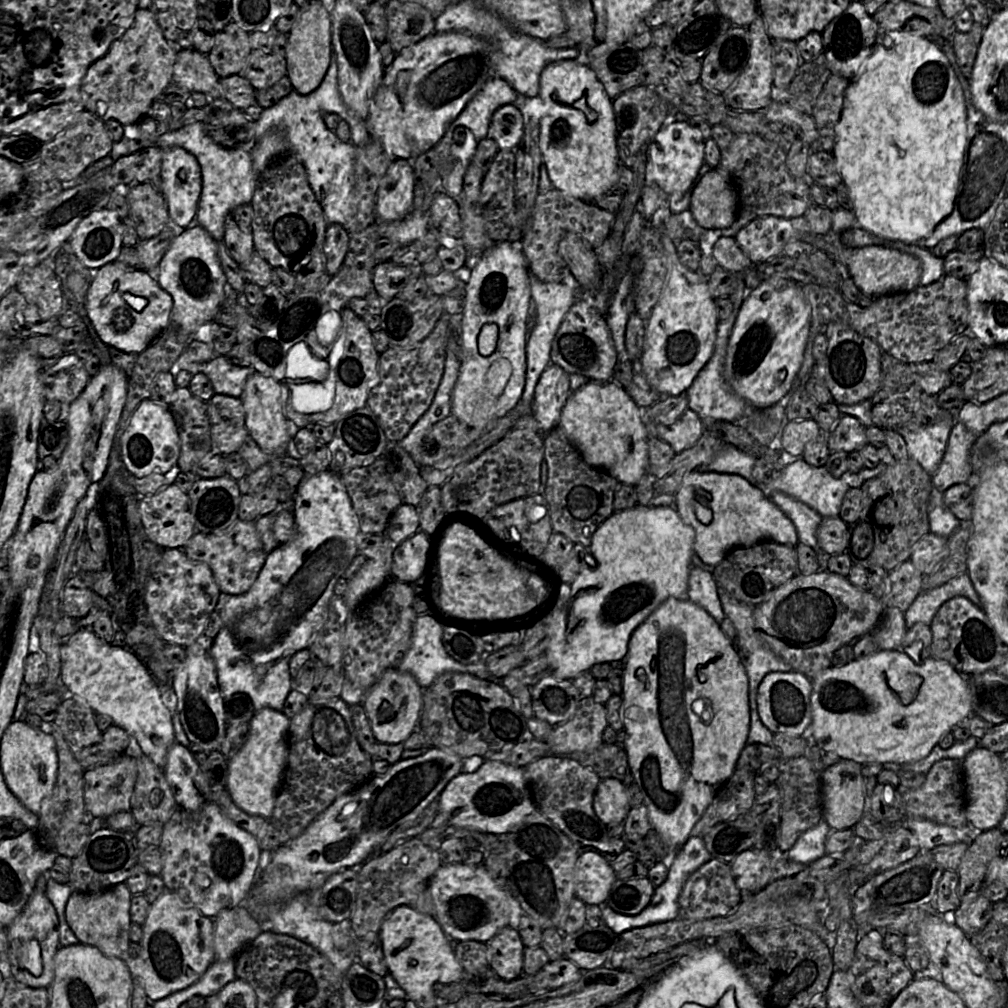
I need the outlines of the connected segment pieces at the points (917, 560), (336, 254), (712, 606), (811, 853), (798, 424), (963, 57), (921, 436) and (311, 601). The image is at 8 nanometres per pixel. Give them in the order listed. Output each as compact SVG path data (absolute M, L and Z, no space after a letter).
M928 533L914 545L909 560L926 576L939 566L947 554L947 537Z
M338 223L329 224L325 232L322 252L326 258L326 271L333 277L341 268L348 251L349 233Z
M693 565L688 579L689 600L706 610L719 624L726 617L717 592L717 582L712 573Z
M821 820L816 826L802 833L784 856L803 864L810 864L822 858L826 855L825 843L831 830L828 823Z
M814 419L788 421L781 430L782 450L795 457L801 457L805 445L811 440L822 438L823 435L825 434Z
M974 22L968 32L956 31L954 33L954 51L957 62L964 76L969 80L972 77L977 52L982 40L985 26Z
M940 422L923 426L914 432L903 430L900 426L890 429L895 430L904 438L908 457L917 461L932 476L943 458L953 424Z
M330 469L315 475L304 473L294 494L297 535L281 545L278 545L273 533L276 515L275 509L256 520L257 532L267 553L265 563L257 579L245 593L240 595L220 593L216 610L221 615L222 627L217 636L206 643L209 655L215 664L223 700L229 699L236 693L247 694L256 712L264 708L283 710L285 700L293 689L289 662L296 652L311 645L313 638L322 628L333 602L335 584L358 554L359 519L340 475Z

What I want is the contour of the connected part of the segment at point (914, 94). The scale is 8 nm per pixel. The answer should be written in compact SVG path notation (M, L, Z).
M890 31L880 34L880 39L872 53L845 91L841 117L835 132L835 145L832 154L842 177L842 183L848 189L852 200L857 225L885 239L916 244L918 240L928 237L934 228L952 212L966 145L967 110L961 84L948 58L927 37L907 31Z

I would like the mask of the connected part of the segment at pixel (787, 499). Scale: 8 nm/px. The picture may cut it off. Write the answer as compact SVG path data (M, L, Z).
M771 491L768 498L793 522L798 542L813 548L819 556L821 569L825 569L826 554L820 549L816 531L823 517L803 502L780 491Z

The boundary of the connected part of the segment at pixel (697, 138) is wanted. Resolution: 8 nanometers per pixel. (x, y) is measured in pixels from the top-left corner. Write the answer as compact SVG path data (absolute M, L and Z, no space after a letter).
M668 121L648 146L647 184L654 182L668 195L686 192L705 163L704 149L705 140L697 128L684 121Z

